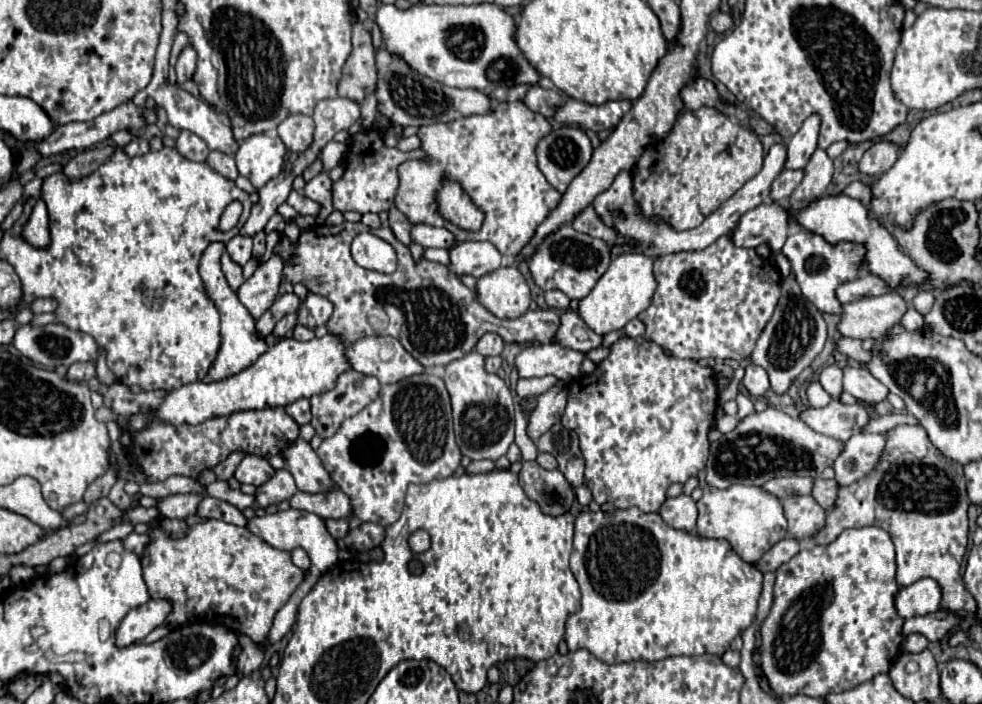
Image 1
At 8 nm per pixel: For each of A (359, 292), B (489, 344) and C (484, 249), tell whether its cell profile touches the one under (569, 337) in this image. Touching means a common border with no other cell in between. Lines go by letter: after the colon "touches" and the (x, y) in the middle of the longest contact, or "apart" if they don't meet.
A: touches (558, 327)
B: apart
C: apart

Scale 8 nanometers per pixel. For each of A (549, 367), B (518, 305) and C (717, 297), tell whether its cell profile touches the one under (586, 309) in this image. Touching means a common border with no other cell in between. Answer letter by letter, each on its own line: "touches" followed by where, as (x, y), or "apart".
A: apart
B: apart
C: touches (656, 285)

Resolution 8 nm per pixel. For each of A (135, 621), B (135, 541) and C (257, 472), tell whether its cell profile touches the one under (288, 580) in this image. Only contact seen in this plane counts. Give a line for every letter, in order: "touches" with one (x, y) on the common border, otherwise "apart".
A: touches (169, 601)
B: touches (148, 545)
C: apart

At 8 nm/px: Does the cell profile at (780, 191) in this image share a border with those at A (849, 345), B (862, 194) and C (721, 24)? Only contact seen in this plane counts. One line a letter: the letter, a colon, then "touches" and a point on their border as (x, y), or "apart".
A: apart
B: apart
C: apart

